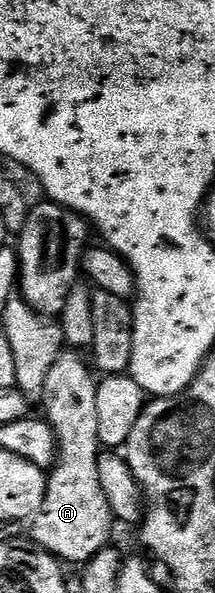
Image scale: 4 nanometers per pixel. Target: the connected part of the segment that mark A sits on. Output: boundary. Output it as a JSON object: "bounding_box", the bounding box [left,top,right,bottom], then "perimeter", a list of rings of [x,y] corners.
{"bounding_box":[30,348,114,564],"perimeter":[[[71,348],[61,350],[54,364],[50,364],[42,399],[43,417],[52,426],[52,432],[56,437],[58,464],[53,466],[47,475],[46,496],[42,500],[42,508],[31,519],[30,538],[39,549],[47,550],[53,558],[64,564],[67,562],[83,564],[90,561],[103,546],[109,545],[111,538],[108,537],[112,534],[112,526],[114,527],[110,502],[106,500],[106,492],[102,492],[102,480],[98,480],[98,460],[102,453],[98,436],[98,392],[96,391],[98,378],[89,359],[85,358],[75,354]]]}

